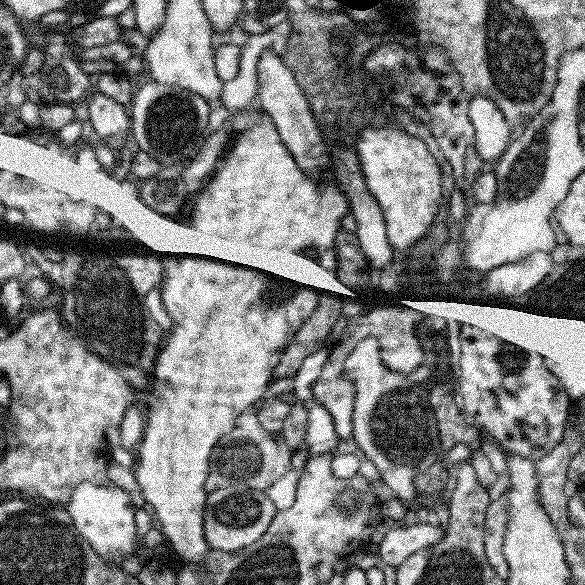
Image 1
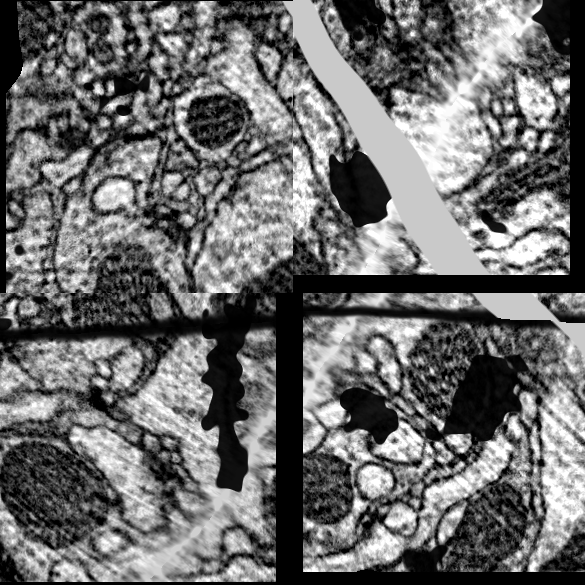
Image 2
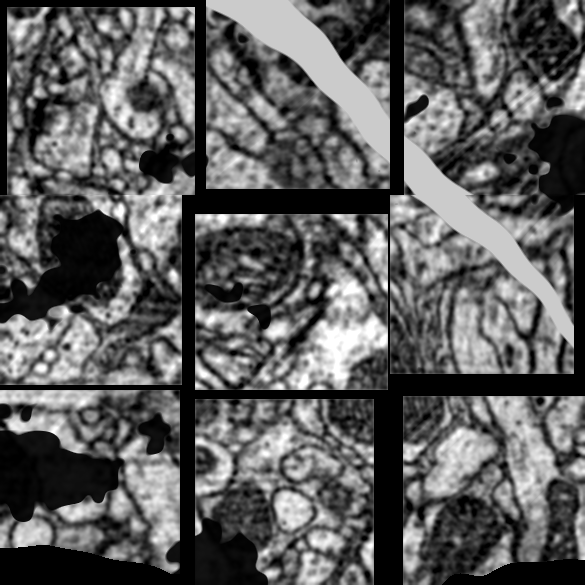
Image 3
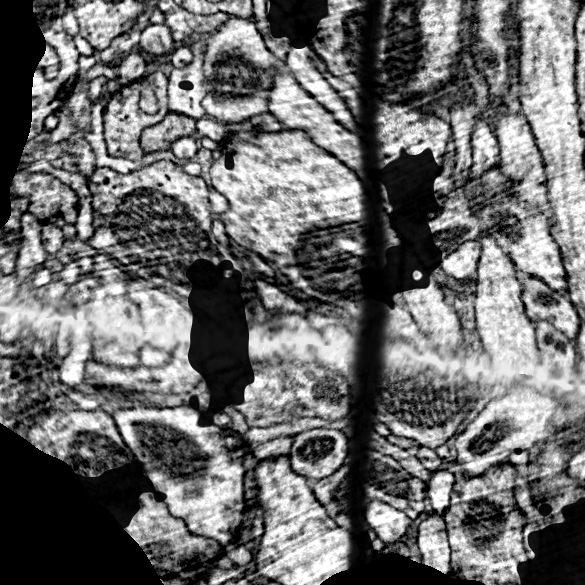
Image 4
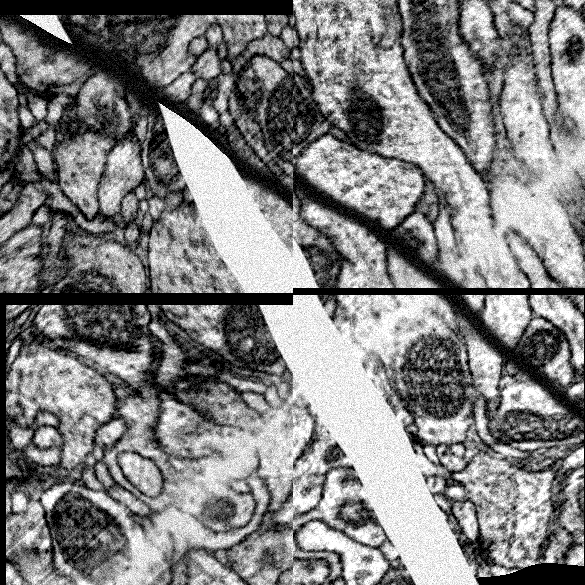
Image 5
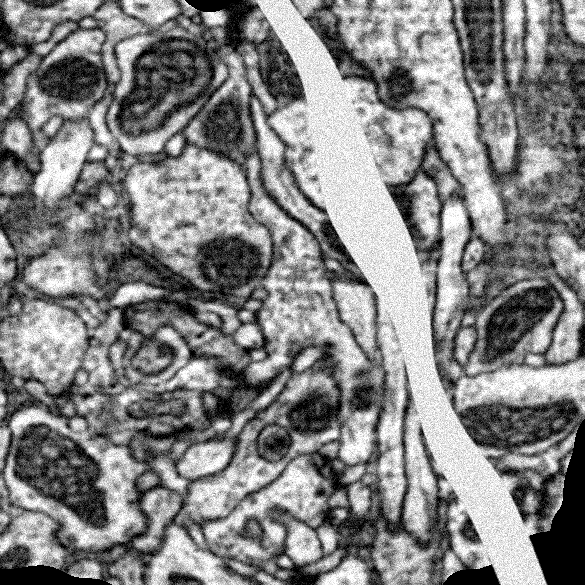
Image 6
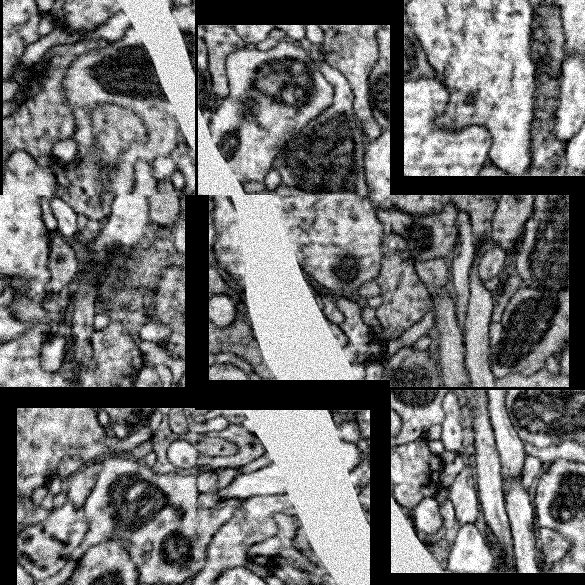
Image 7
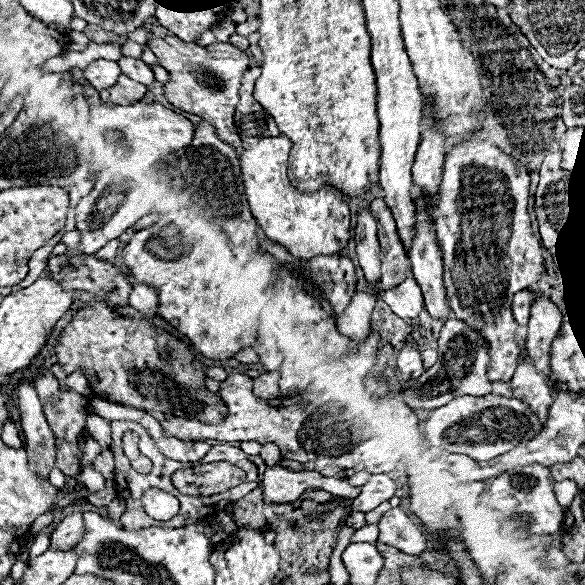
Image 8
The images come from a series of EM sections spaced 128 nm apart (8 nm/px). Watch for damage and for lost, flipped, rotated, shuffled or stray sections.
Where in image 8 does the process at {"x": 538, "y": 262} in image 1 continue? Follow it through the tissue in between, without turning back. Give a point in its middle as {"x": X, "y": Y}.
{"x": 408, "y": 301}

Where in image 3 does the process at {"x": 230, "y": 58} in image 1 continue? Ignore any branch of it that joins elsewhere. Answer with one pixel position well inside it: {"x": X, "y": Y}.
{"x": 177, "y": 39}

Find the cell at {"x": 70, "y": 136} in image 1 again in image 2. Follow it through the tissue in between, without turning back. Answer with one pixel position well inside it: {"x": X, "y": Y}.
{"x": 96, "y": 137}

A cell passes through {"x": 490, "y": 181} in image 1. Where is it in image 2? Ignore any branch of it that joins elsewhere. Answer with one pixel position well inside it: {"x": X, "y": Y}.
{"x": 530, "y": 138}

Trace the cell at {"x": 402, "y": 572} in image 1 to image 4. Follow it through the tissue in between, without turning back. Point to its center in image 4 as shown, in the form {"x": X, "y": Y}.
{"x": 434, "y": 546}

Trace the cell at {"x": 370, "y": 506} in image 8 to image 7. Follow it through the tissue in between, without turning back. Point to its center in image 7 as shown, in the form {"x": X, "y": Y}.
{"x": 452, "y": 431}

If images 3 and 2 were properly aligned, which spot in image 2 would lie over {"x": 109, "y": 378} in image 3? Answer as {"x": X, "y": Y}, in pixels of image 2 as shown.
{"x": 158, "y": 387}

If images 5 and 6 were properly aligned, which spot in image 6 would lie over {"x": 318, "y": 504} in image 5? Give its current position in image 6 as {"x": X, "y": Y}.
{"x": 274, "y": 478}

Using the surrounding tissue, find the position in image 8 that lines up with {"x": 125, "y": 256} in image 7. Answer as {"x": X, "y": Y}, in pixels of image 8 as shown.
{"x": 52, "y": 310}

